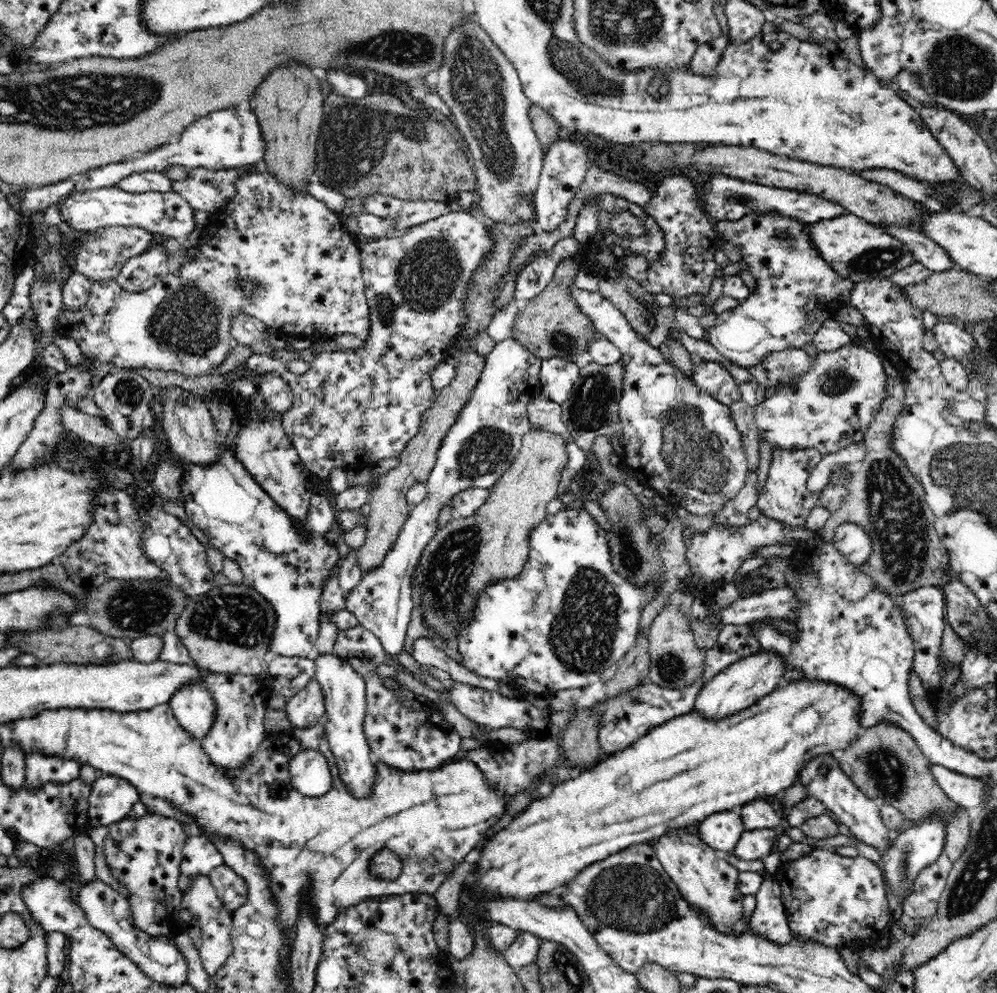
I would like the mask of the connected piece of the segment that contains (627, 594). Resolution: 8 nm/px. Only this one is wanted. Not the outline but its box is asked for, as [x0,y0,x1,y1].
[458,507,663,699]

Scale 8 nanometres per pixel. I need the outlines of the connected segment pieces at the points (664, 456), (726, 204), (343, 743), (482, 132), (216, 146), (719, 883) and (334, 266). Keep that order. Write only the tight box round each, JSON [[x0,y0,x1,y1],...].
[[569,284,749,516],[702,175,847,225],[314,652,375,796],[437,16,546,224],[73,105,266,192],[653,828,749,933],[56,171,370,378]]

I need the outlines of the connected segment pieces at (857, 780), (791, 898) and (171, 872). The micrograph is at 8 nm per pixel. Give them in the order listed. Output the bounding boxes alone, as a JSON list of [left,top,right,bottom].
[[836,721,970,863],[779,846,893,951],[103,814,186,940]]

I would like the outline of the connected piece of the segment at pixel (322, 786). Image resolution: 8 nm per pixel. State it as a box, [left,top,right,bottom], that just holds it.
[289,749,333,796]

